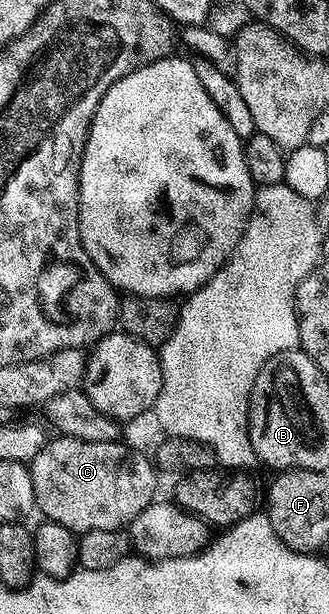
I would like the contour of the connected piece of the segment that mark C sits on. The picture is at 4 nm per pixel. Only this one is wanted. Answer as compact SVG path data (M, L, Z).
M63 435L49 440L32 457L30 472L32 474L32 499L35 508L40 508L47 520L66 527L74 534L111 529L123 530L132 524L137 515L157 500L156 476L158 470L145 454L133 452L119 440L83 441Z

